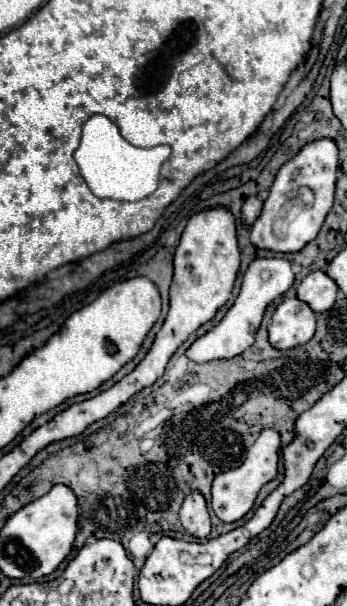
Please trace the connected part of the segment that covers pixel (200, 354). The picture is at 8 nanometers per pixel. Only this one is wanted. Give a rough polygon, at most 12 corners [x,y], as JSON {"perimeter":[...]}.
{"perimeter":[[255,259],[221,323],[187,349],[195,363],[253,345],[267,305],[293,285],[287,259]]}

